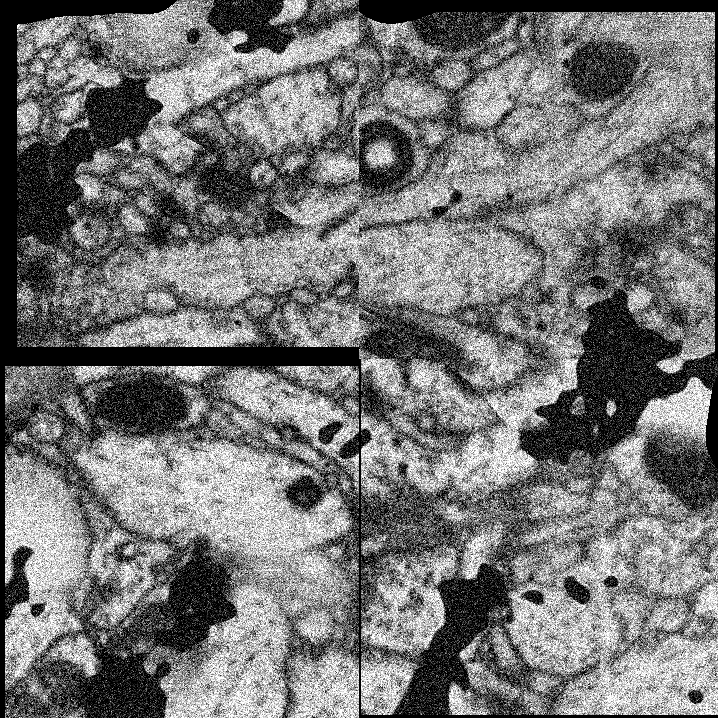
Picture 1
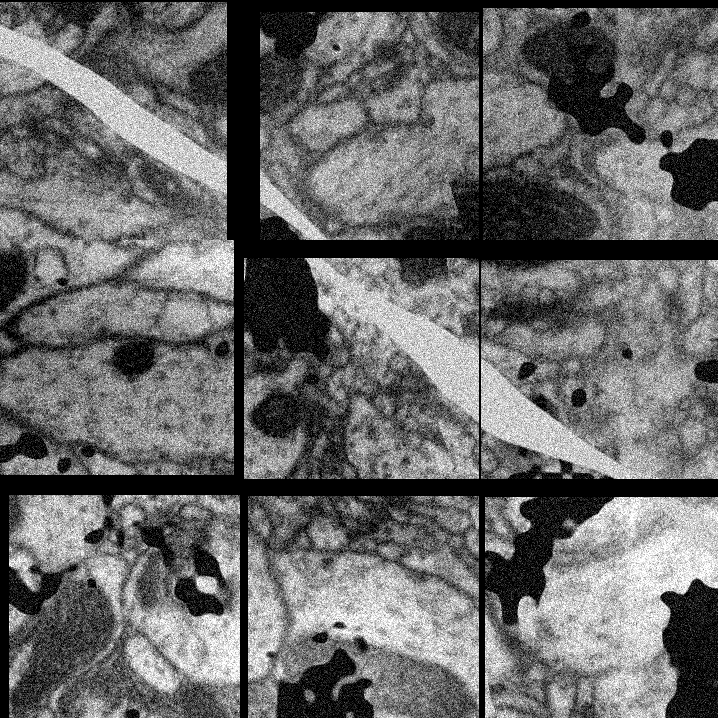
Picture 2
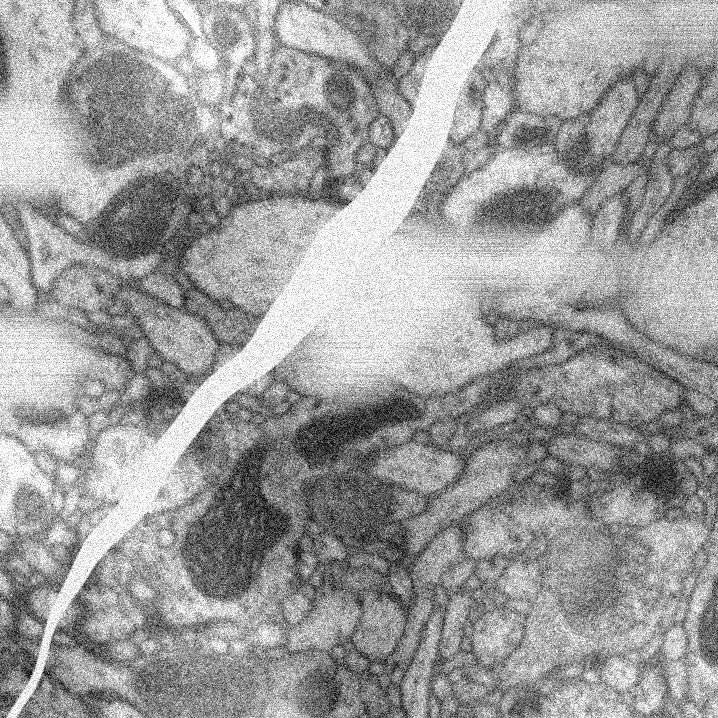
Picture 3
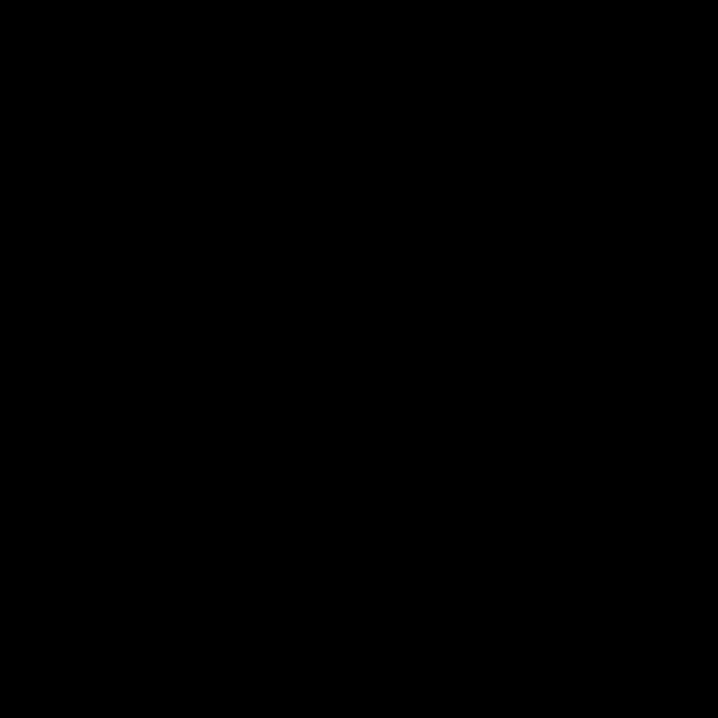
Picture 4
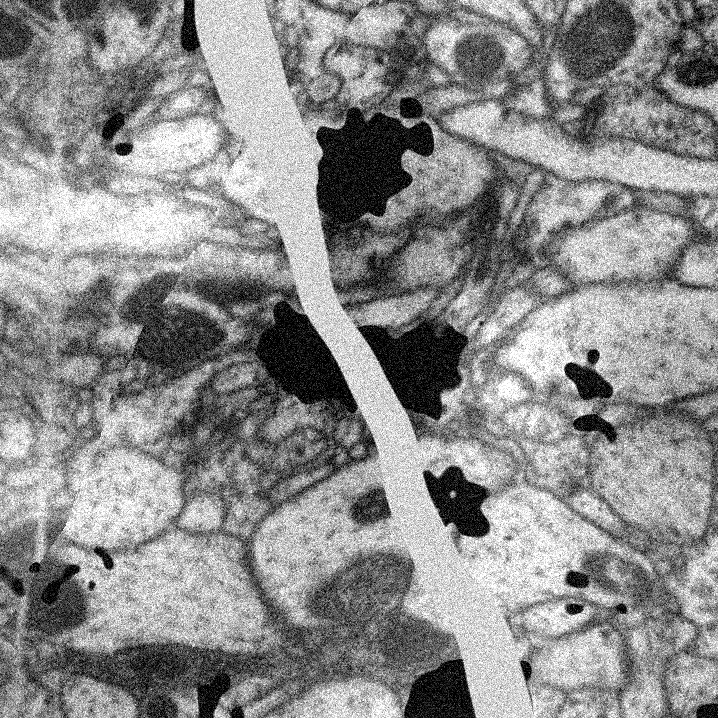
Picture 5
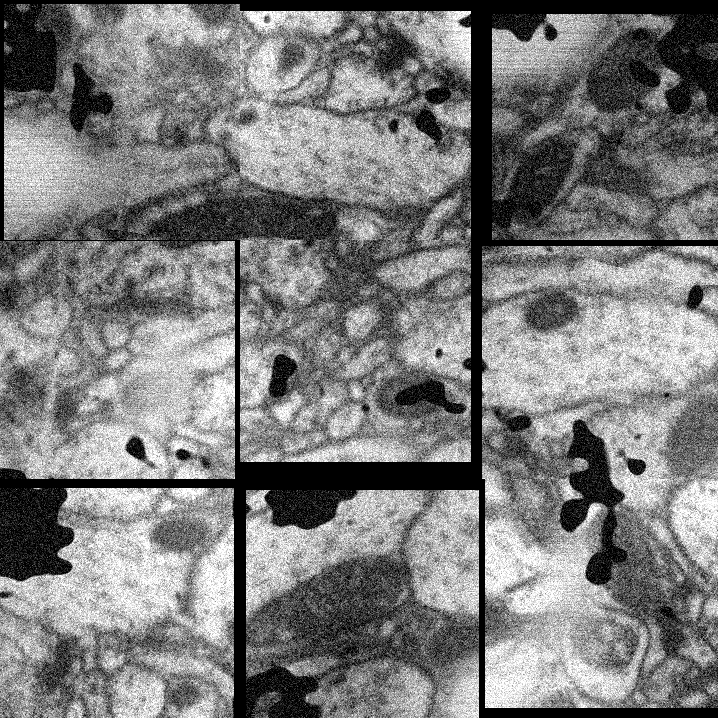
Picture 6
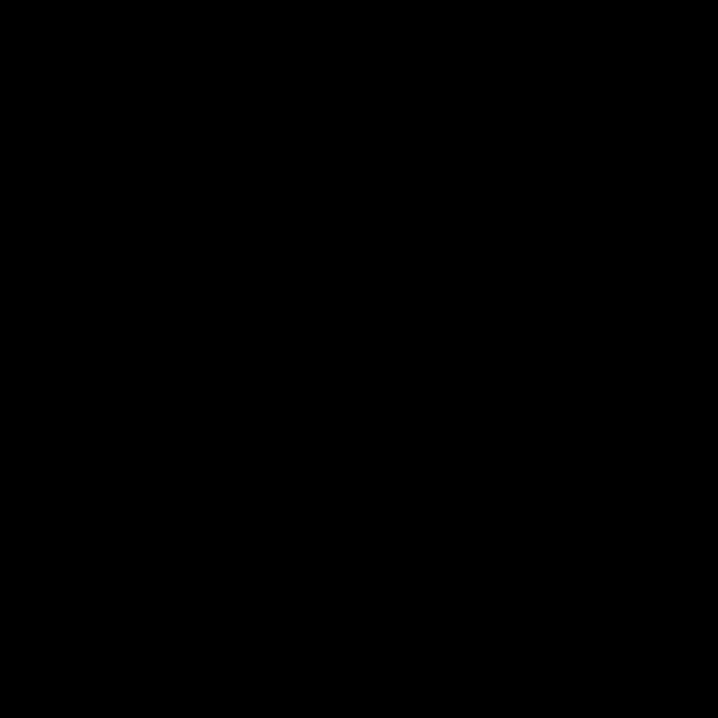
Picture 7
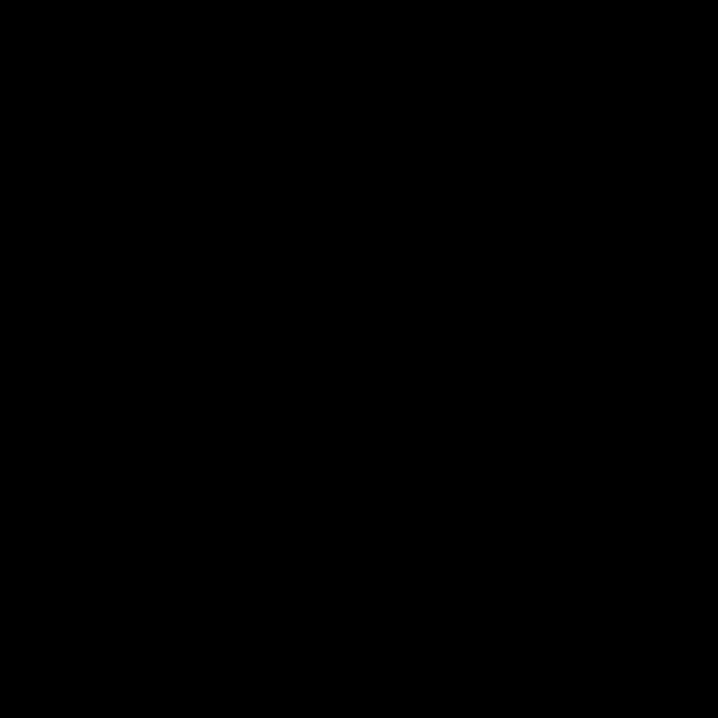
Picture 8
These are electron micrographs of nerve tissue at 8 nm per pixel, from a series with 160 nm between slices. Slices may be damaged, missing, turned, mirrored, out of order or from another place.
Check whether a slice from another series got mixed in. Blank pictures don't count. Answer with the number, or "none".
3

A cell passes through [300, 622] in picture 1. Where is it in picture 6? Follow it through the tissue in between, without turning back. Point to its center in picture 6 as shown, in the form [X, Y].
[347, 422]

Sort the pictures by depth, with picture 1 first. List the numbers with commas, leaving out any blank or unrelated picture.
1, 2, 6, 5

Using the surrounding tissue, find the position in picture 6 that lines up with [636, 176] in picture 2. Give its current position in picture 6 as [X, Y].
[116, 189]

